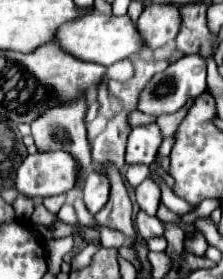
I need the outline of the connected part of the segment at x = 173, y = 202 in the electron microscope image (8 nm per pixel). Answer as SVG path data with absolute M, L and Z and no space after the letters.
M151 176L151 178L161 186L161 200L163 200L163 204L165 204L169 210L173 210L173 212L179 214L179 216L185 216L185 214L189 214L189 212L195 210L195 206L185 204L185 200L177 198L165 184L161 184L161 178L159 178L159 176Z

